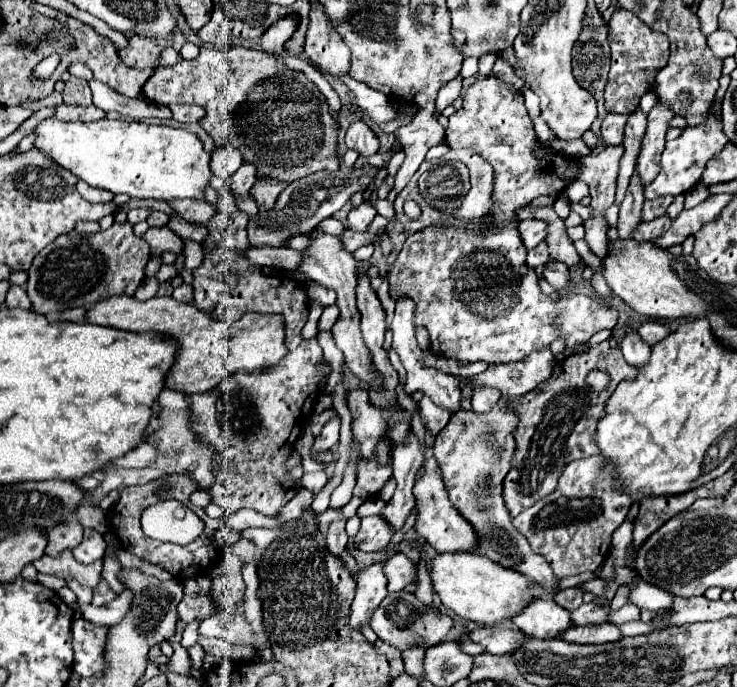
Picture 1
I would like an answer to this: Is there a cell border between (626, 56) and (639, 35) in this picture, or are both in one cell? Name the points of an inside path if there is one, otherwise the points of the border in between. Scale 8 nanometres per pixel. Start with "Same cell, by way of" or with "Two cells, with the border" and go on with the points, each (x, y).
Same cell, by way of (632, 51)

